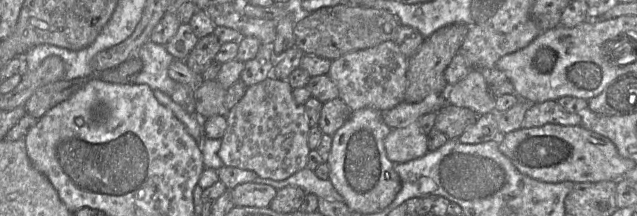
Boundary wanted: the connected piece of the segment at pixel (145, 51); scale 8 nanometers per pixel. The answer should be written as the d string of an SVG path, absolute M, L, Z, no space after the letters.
M148 41L139 48L135 56L142 60L143 67L132 81L146 84L153 90L160 90L171 96L177 82L169 76L168 70L175 58L165 45Z

